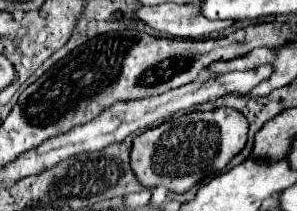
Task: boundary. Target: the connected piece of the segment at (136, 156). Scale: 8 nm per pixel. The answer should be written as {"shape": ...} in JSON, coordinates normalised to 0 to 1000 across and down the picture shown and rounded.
{"shape":[[[791,517],[643,526],[556,564],[535,602],[468,630],[441,697],[441,810],[488,886],[556,886],[623,915],[690,848],[731,829],[832,678],[832,564]]]}

